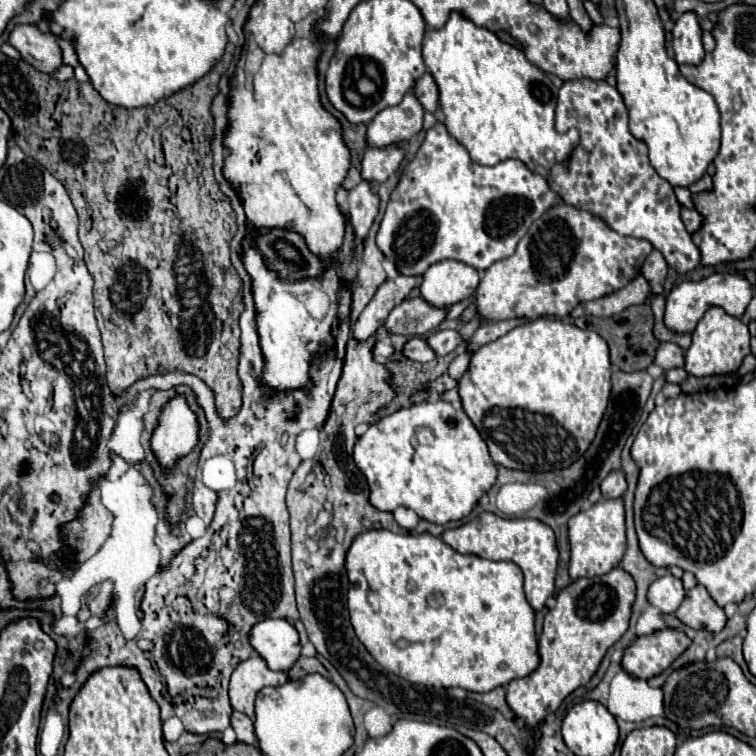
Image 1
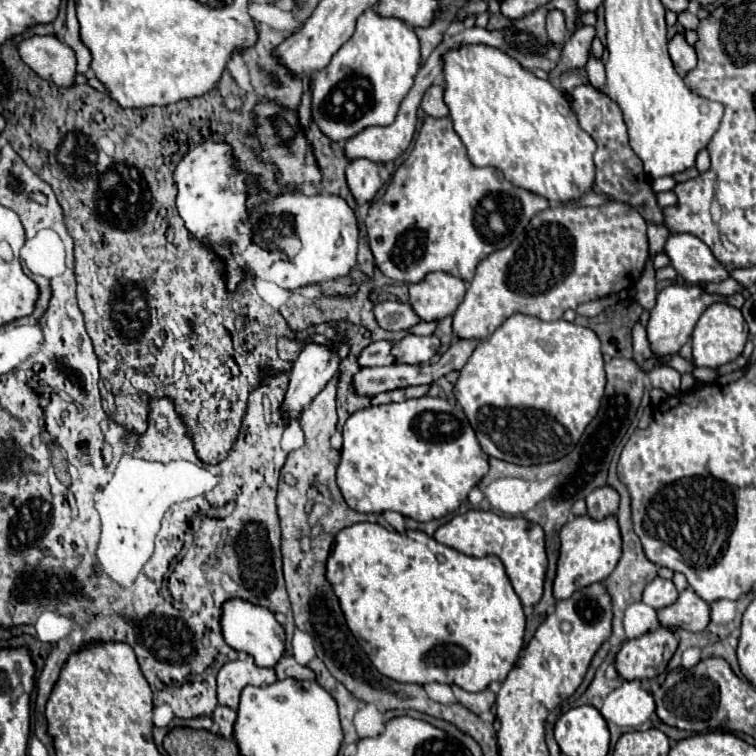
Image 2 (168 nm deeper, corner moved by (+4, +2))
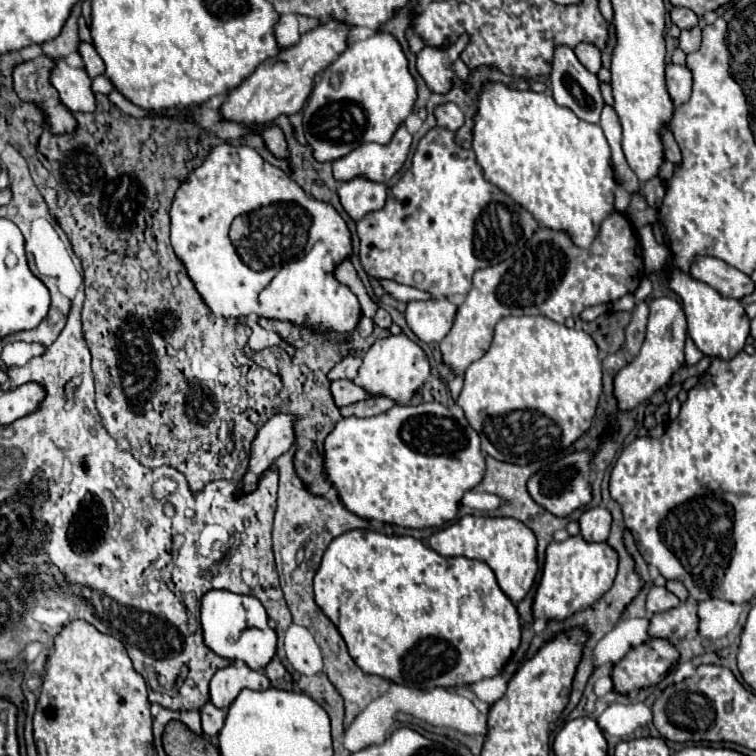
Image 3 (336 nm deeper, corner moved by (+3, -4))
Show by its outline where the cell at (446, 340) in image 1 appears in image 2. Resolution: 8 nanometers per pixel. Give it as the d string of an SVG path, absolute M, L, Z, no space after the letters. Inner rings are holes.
M406 335L402 341L394 343L394 357L398 359L398 363L424 363L428 359L432 359L440 349L440 339L436 335Z

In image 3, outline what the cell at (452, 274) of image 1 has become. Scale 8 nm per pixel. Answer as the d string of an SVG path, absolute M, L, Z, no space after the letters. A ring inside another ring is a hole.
M449 299L411 301L405 309L405 321L423 343L439 343L449 333L455 313L457 307Z

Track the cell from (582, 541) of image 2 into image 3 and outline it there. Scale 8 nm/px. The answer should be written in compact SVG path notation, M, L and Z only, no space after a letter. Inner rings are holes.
M581 535L563 543L551 543L545 553L543 575L533 599L533 617L545 621L565 621L573 613L587 609L613 585L617 573L617 553L607 543L587 543Z

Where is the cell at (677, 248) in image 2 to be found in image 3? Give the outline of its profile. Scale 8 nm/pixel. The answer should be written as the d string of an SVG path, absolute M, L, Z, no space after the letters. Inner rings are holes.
M695 257L691 265L691 277L711 285L723 297L737 301L755 291L755 283L749 275L733 269L731 265L715 257Z

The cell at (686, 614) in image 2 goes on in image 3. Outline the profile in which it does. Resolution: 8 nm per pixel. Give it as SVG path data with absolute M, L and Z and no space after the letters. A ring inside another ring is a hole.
M683 601L677 607L655 613L649 621L649 637L687 637L697 631L699 617L697 617L697 603L695 601Z

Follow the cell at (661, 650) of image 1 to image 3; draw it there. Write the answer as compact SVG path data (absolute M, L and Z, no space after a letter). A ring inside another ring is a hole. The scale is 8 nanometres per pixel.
M649 639L633 647L617 665L613 665L613 687L627 695L633 689L657 685L679 661L679 651L667 639Z

